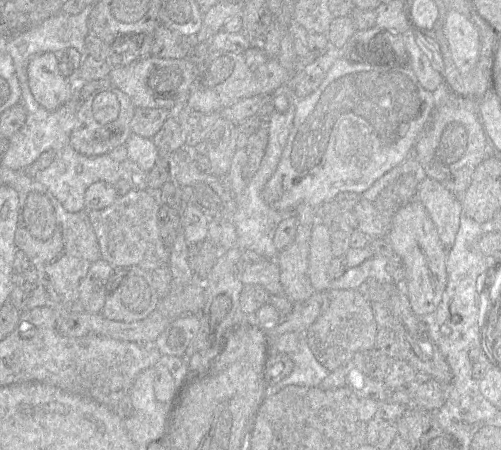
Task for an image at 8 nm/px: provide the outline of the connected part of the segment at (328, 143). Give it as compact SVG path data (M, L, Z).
M340 55L327 71L320 86L307 97L298 99L293 128L289 134L278 166L262 190L263 200L280 212L293 212L293 209L301 203L309 204L314 208L319 207L325 201L335 199L336 195L342 191L352 191L361 195L375 181L395 166L401 164L408 157L410 149L415 145L417 139L426 128L428 121L439 104L438 94L424 89L409 66L377 66L366 63L353 63Z

